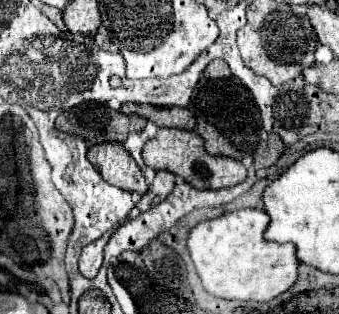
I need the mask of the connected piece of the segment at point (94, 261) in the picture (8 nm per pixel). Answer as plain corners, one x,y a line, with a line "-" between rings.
98,239
98,241
92,241
90,245
86,245
82,249
82,255
80,255
78,265
80,265
80,273
84,277
88,277
88,279
96,277
100,265
102,265
102,249
104,249
106,241
108,239

